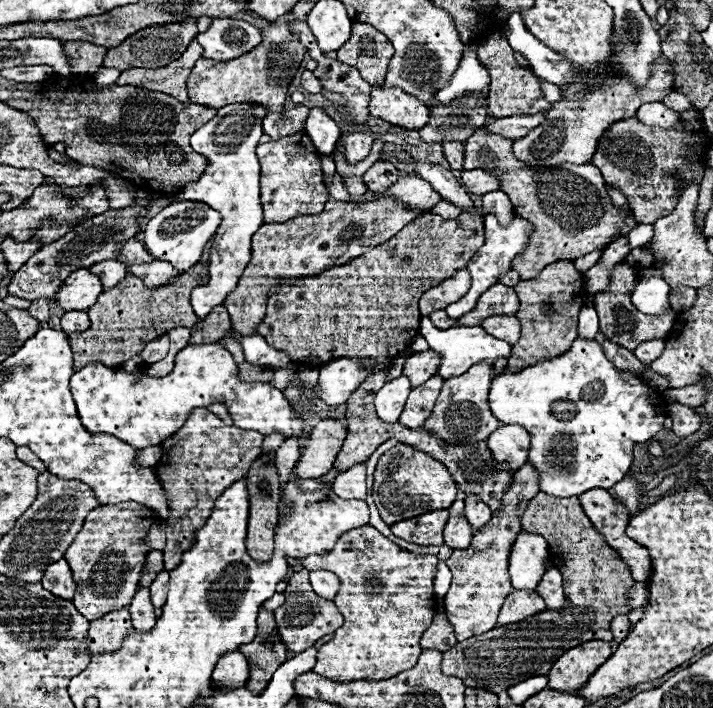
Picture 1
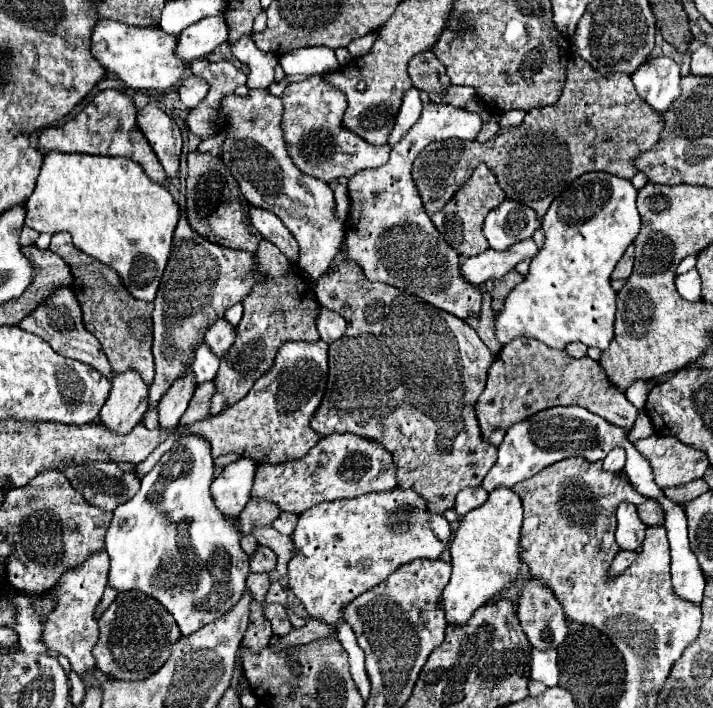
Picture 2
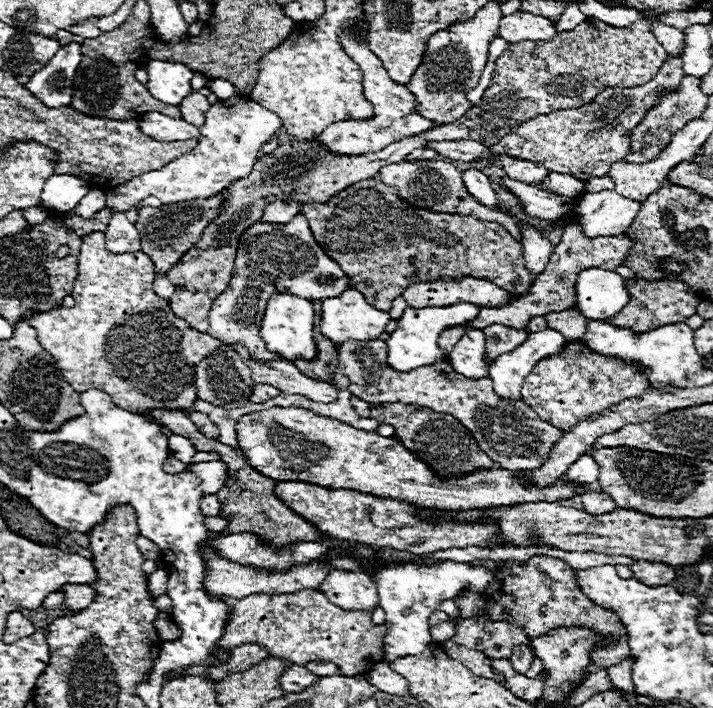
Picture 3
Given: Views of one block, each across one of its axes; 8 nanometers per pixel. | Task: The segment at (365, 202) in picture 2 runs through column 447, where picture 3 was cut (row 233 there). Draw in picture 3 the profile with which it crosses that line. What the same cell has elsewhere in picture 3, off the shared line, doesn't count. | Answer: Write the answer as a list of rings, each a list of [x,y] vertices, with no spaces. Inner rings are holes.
[[[120,212],[110,216],[110,224],[108,224],[104,234],[106,234],[108,252],[112,252],[112,254],[124,254],[124,252],[138,252],[140,250],[140,232]],[[296,214],[288,224],[256,222],[240,236],[230,286],[210,308],[208,334],[212,334],[212,338],[220,338],[222,344],[244,344],[258,360],[280,358],[280,354],[268,352],[260,338],[262,316],[270,294],[288,292],[308,300],[324,300],[342,294],[346,288],[348,284],[344,272],[336,266],[336,262],[320,252],[320,246],[316,246],[310,226],[302,214]]]

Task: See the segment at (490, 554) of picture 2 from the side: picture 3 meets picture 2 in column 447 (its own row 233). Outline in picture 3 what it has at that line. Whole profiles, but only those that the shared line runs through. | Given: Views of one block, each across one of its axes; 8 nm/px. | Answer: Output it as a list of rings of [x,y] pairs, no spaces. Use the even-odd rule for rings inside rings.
[[[614,190],[584,194],[574,210],[574,222],[580,222],[586,236],[612,236],[622,234],[634,222],[640,202],[628,200]]]

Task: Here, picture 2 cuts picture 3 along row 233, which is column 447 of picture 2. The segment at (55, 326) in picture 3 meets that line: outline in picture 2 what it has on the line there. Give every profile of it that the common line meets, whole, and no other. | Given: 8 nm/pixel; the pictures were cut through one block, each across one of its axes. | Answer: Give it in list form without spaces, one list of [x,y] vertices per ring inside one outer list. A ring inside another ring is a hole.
[[[450,86],[446,92],[446,104],[452,104],[456,108],[464,108],[472,98],[476,98],[476,90],[470,86]]]

